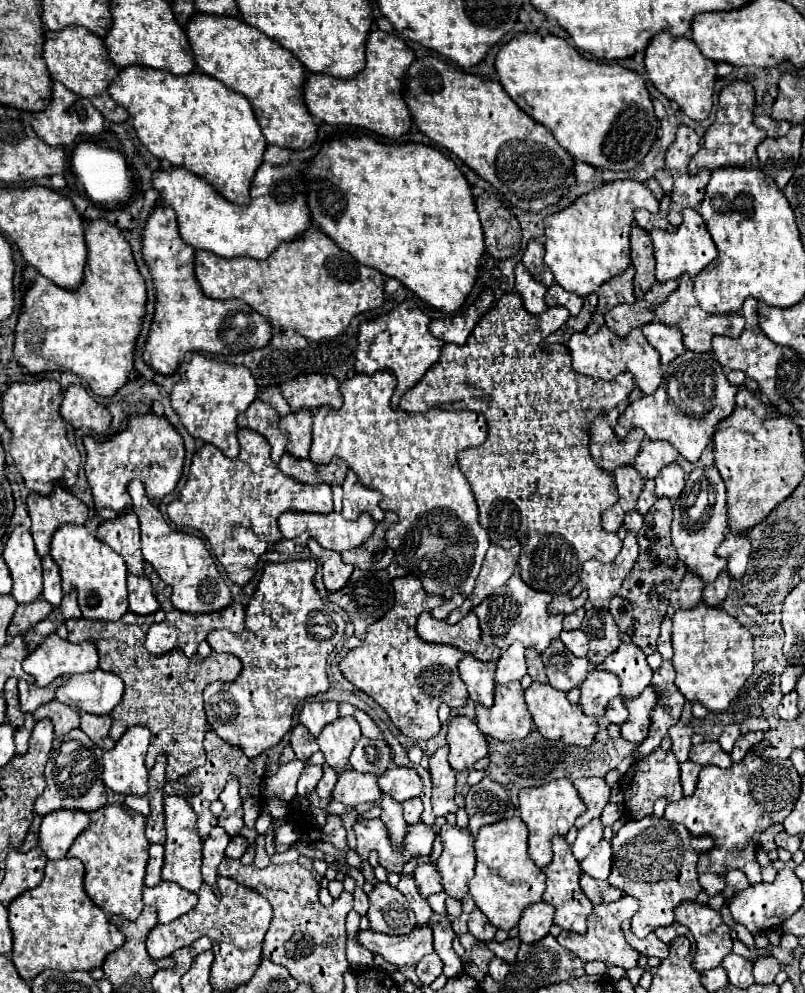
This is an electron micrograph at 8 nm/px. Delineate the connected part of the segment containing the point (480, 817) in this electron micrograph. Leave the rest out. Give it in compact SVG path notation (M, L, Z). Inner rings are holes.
M484 777L478 785L470 787L470 791L466 795L466 813L470 817L468 829L476 837L480 827L514 817L516 807L510 801L504 787L500 787L492 779Z

